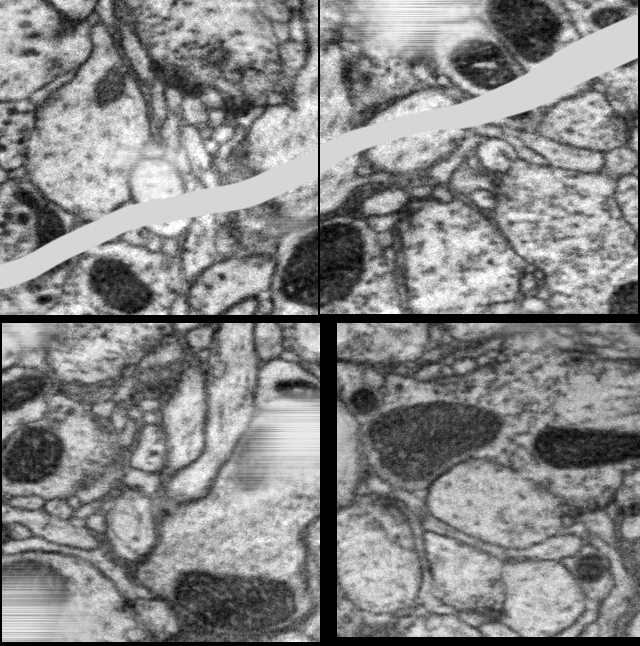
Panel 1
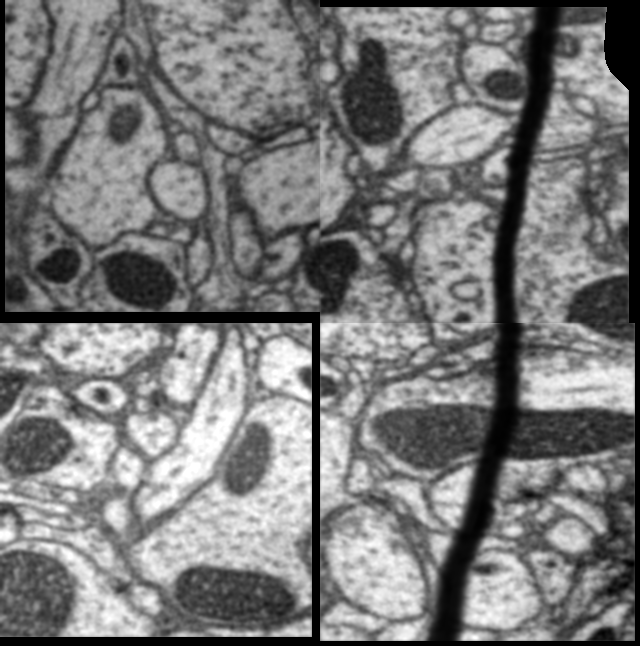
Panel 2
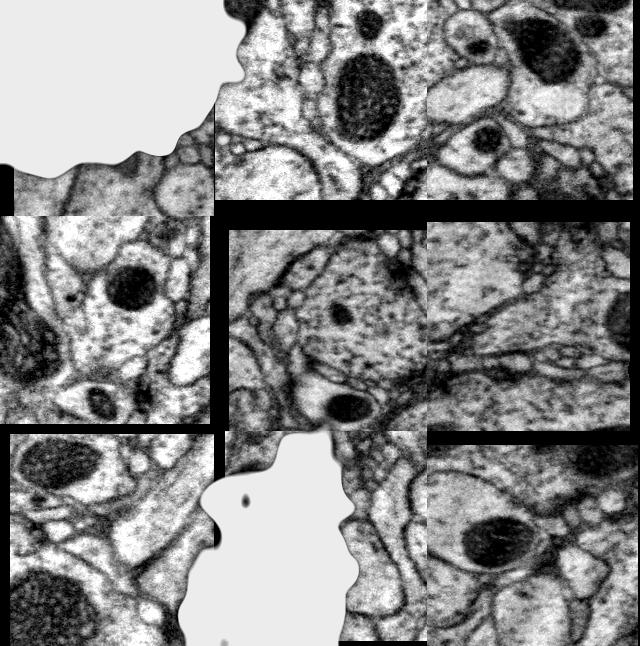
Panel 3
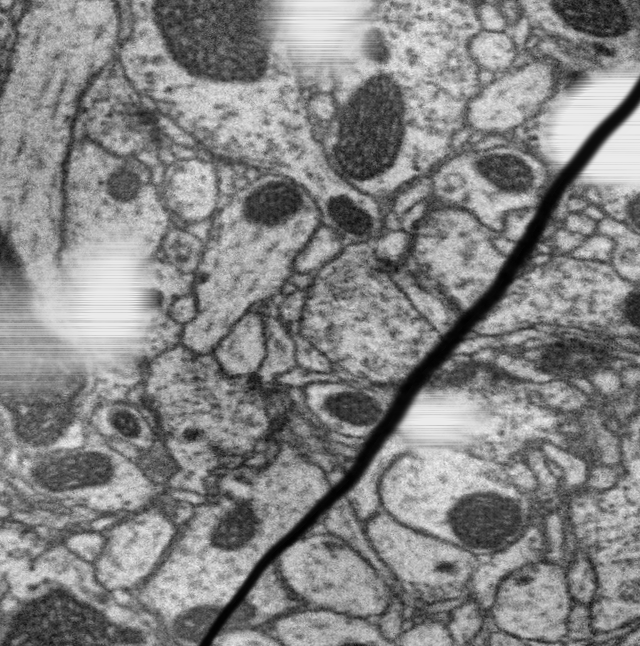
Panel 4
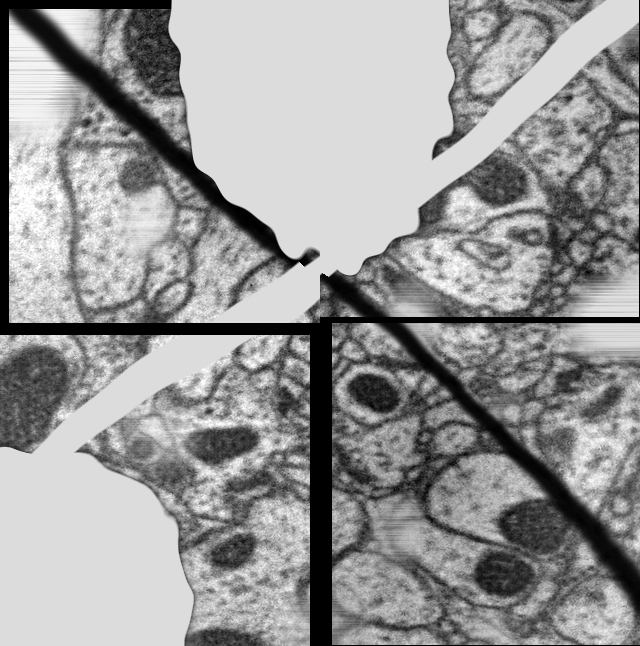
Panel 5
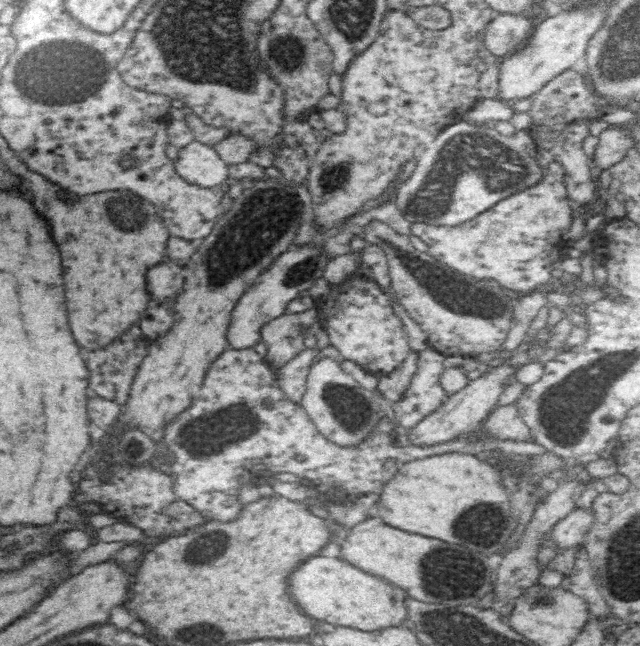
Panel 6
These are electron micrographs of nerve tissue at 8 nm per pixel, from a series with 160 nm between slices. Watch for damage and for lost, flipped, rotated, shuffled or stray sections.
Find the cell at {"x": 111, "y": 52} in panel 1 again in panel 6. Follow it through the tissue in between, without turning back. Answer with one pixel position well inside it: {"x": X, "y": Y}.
{"x": 107, "y": 241}

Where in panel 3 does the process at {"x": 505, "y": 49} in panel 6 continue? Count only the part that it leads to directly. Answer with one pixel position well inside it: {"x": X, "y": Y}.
{"x": 471, "y": 34}

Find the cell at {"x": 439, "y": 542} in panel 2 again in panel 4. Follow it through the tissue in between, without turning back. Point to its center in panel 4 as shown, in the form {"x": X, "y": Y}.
{"x": 430, "y": 570}

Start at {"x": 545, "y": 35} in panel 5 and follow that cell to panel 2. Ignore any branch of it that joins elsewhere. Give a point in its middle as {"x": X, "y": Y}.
{"x": 468, "y": 133}

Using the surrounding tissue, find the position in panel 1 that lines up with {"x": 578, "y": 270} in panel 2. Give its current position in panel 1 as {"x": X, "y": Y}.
{"x": 617, "y": 274}

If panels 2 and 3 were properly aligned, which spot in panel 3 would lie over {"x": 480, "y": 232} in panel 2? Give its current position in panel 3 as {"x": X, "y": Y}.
{"x": 455, "y": 227}

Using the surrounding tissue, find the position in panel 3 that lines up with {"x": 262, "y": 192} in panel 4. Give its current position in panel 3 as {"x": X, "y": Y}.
{"x": 255, "y": 169}

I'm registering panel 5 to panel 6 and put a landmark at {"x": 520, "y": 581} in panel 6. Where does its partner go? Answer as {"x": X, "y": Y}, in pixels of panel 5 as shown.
{"x": 572, "y": 580}

